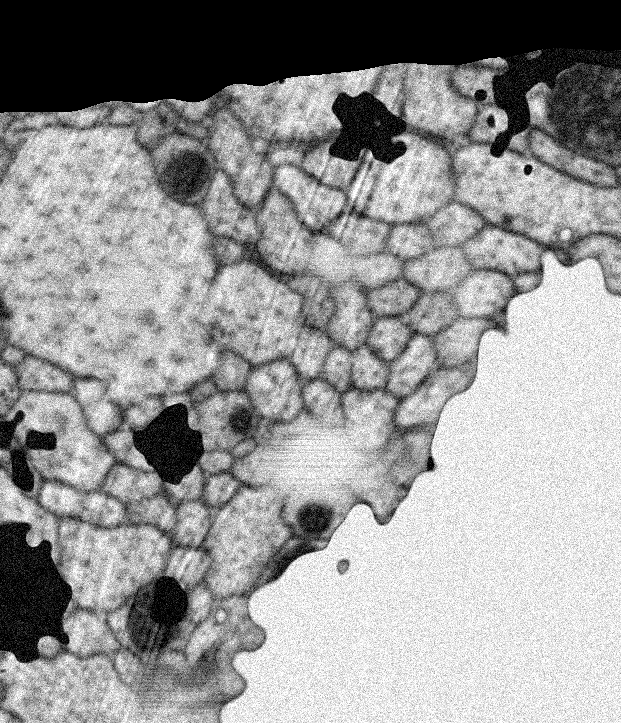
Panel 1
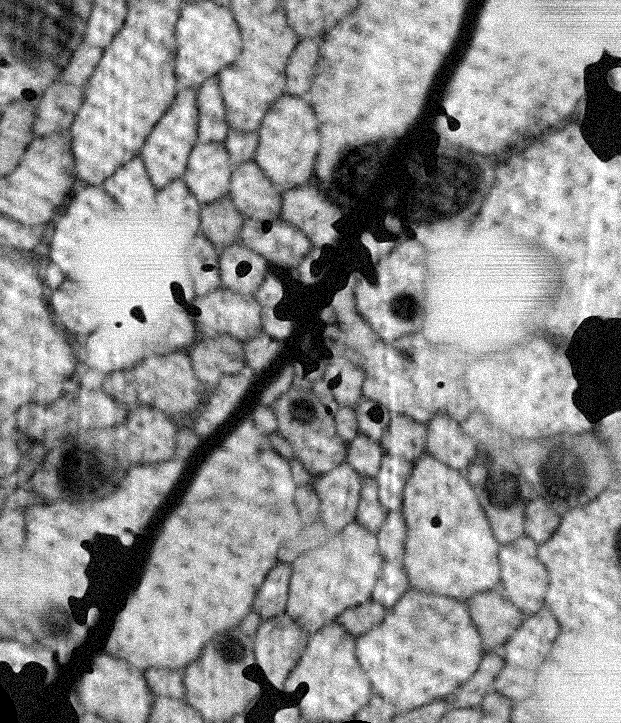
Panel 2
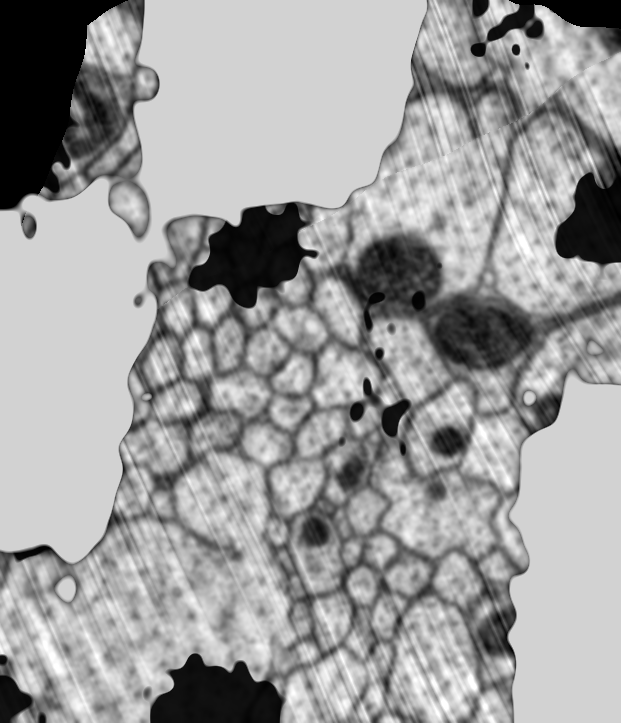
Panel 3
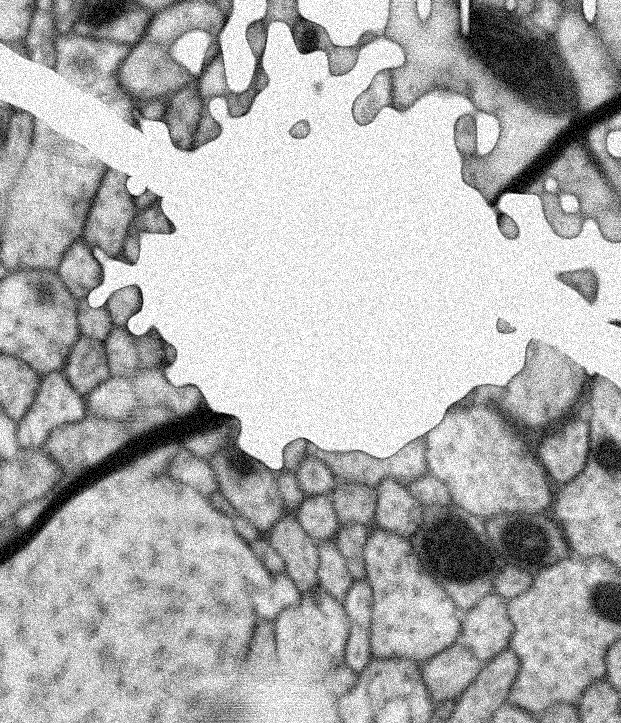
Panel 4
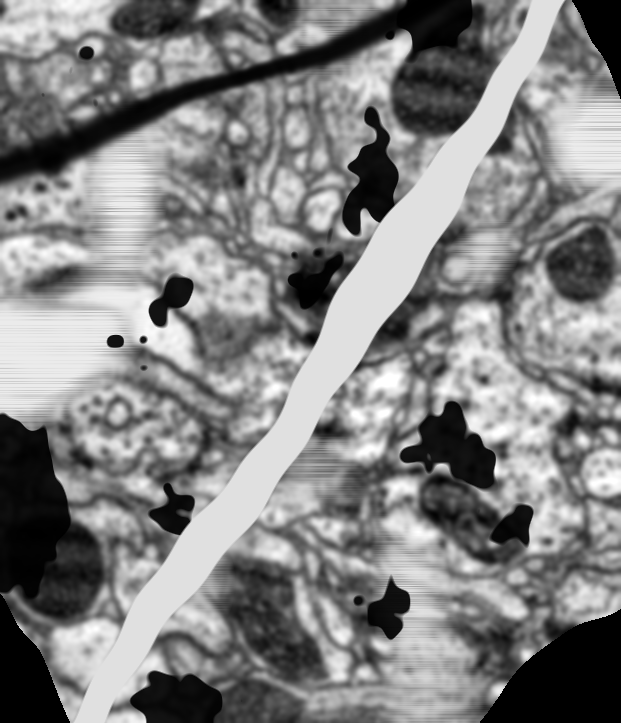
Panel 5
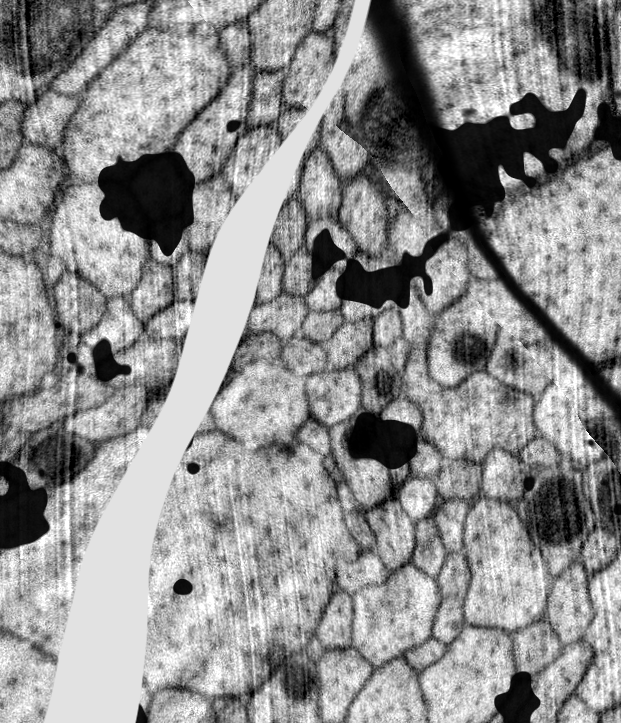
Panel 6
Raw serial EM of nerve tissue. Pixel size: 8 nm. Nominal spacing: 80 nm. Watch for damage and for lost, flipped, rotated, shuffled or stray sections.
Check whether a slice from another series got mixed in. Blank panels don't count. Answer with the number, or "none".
5

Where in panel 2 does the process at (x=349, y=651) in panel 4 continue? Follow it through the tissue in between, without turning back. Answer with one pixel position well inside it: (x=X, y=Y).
(x=392, y=584)

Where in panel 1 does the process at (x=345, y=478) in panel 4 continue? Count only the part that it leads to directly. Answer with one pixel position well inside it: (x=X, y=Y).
(x=245, y=532)

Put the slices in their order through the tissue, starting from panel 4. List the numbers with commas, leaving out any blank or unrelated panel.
4, 1, 6, 3, 2

